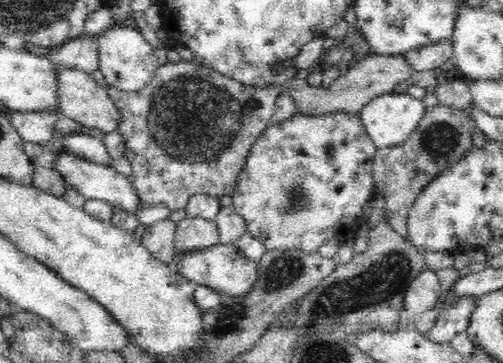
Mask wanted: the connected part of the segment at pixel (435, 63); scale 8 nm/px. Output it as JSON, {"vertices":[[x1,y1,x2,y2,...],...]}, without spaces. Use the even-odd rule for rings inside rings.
{"vertices":[[441,40,437,44,406,52,404,57,412,72,441,68,446,61,453,61,453,42]]}

